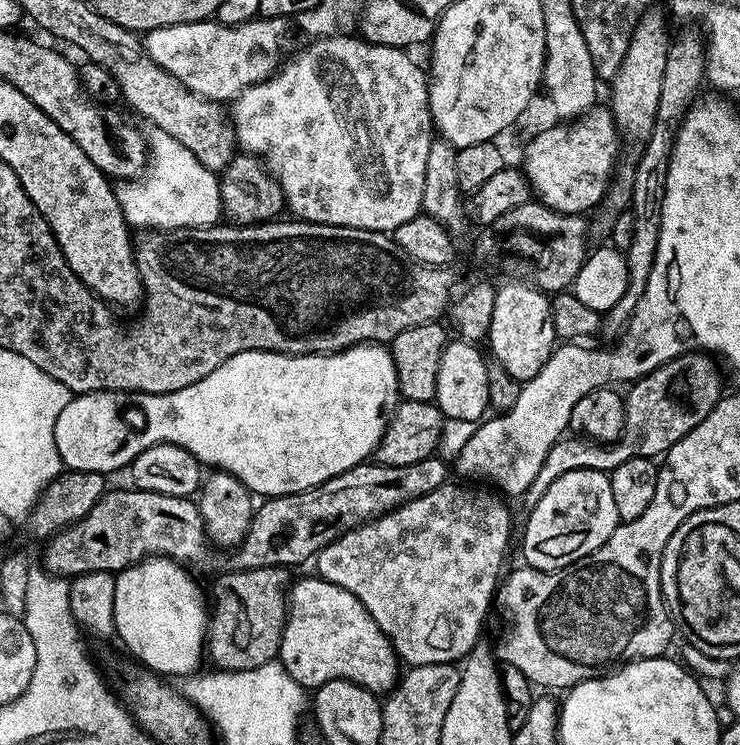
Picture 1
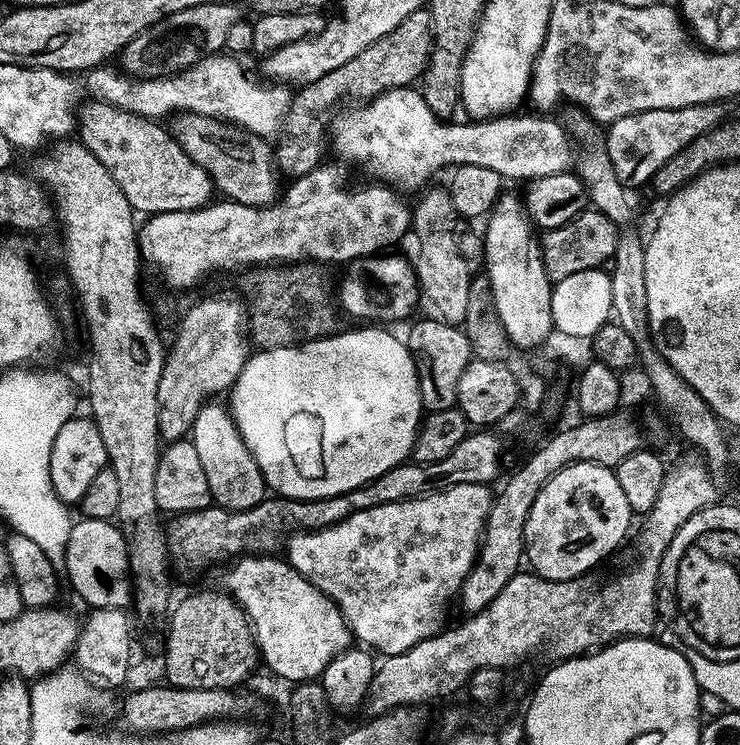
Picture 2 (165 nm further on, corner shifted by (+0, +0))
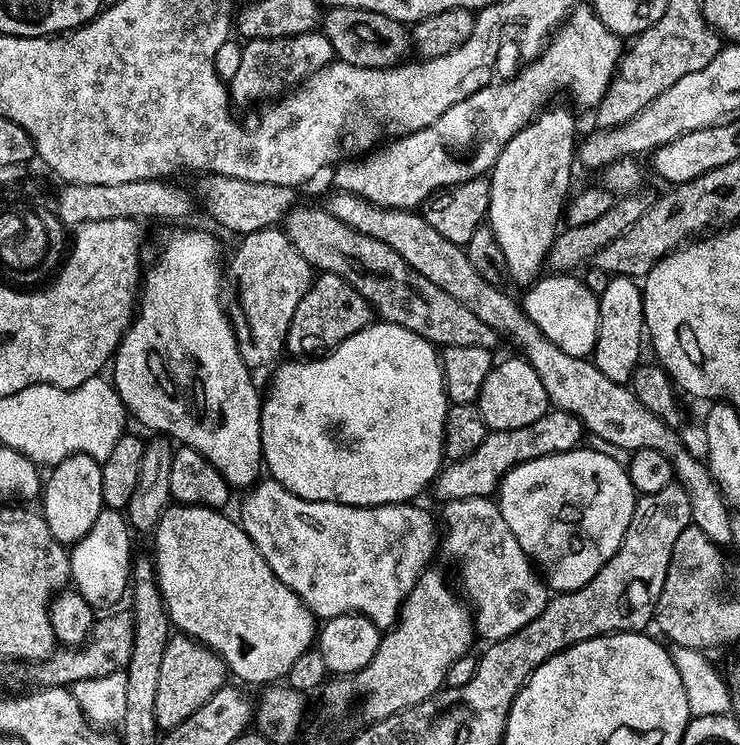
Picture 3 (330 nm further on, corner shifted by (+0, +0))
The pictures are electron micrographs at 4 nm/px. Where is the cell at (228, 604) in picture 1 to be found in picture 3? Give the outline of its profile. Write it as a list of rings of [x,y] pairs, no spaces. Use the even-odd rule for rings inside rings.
[[[172,634],[168,637],[166,654],[162,654],[162,667],[158,677],[158,695],[154,701],[157,729],[178,726],[194,710],[198,710],[219,688],[225,687],[230,673],[224,660],[213,648],[195,640],[193,636]]]

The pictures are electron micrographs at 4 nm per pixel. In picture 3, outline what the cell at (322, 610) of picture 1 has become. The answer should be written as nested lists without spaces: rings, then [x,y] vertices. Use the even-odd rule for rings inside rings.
[[[173,503],[165,510],[162,518],[156,524],[154,533],[154,539],[156,539],[156,556],[154,555],[156,584],[160,587],[160,593],[168,611],[171,627],[177,633],[193,636],[195,640],[200,641],[206,647],[213,648],[224,660],[229,673],[233,677],[237,676],[238,679],[245,680],[245,682],[240,681],[245,685],[260,684],[259,686],[272,686],[277,682],[283,681],[288,675],[290,666],[294,666],[294,661],[302,654],[309,652],[313,647],[314,641],[318,636],[318,620],[302,602],[302,598],[298,598],[298,594],[294,594],[294,590],[290,590],[290,586],[286,586],[286,582],[282,582],[282,578],[278,578],[278,574],[274,574],[274,570],[270,570],[270,566],[266,566],[266,558],[262,558],[262,554],[258,554],[254,542],[244,533],[244,529],[240,527],[239,523],[233,517],[231,520],[230,517],[224,515],[228,514],[215,508],[203,508],[193,504]]]

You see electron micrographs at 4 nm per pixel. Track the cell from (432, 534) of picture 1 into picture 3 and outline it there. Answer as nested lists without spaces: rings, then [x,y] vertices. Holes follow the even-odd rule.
[[[271,478],[261,479],[255,486],[247,489],[245,496],[248,497],[241,502],[240,516],[238,515],[240,527],[254,542],[258,554],[262,554],[262,558],[266,558],[266,566],[270,566],[270,570],[274,570],[274,574],[278,574],[278,578],[282,578],[282,582],[286,582],[286,586],[290,586],[290,590],[294,590],[294,594],[298,594],[298,598],[302,598],[302,602],[312,611],[313,616],[321,621],[329,620],[342,614],[359,612],[360,615],[370,618],[370,622],[374,622],[374,626],[378,626],[382,630],[391,628],[400,618],[400,607],[404,605],[405,598],[410,594],[410,590],[414,590],[420,575],[431,565],[428,563],[431,562],[432,555],[438,552],[437,517],[435,520],[426,509],[415,508],[417,505],[412,502],[406,504],[383,504],[373,508],[359,508],[349,504],[326,502],[325,500],[304,500],[301,496],[296,496],[290,490],[286,490],[277,480]]]

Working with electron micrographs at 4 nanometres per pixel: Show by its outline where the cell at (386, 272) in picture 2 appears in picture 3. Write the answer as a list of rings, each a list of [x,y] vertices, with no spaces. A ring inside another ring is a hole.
[[[321,272],[313,279],[310,290],[298,302],[298,310],[294,310],[294,318],[290,318],[290,330],[286,334],[286,352],[292,358],[312,358],[317,354],[327,354],[346,338],[358,334],[358,330],[367,328],[373,323],[372,305],[354,290],[338,274]]]

